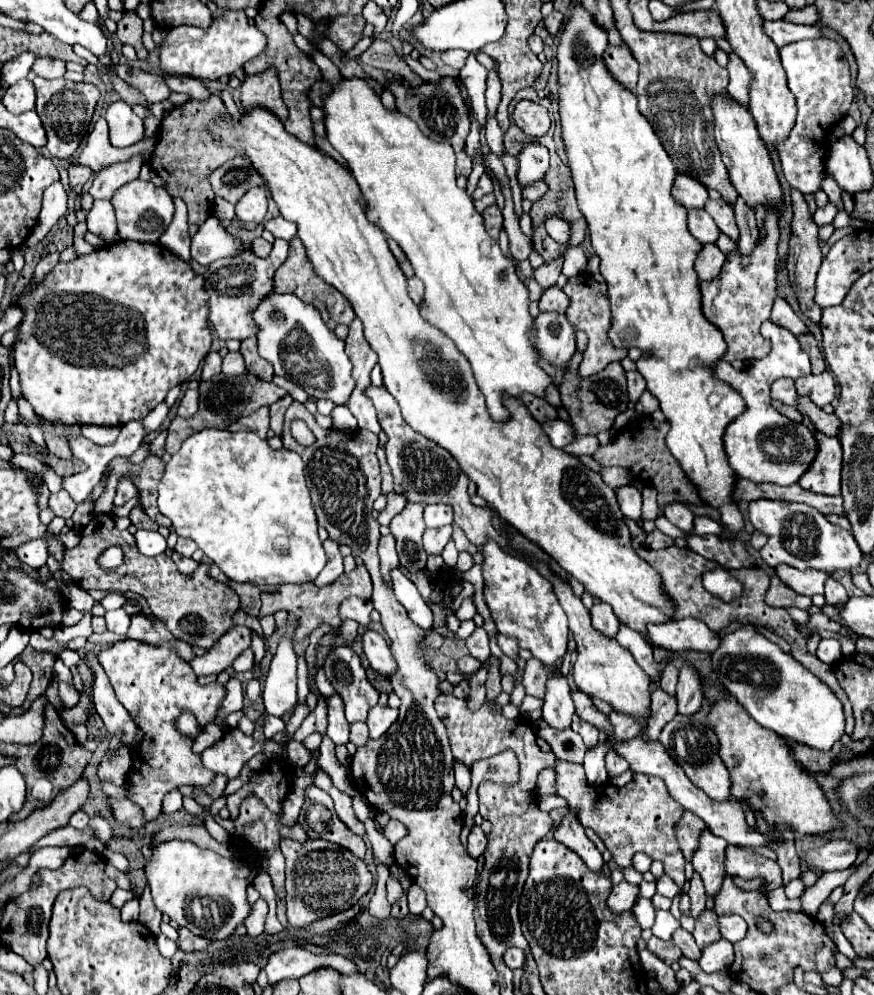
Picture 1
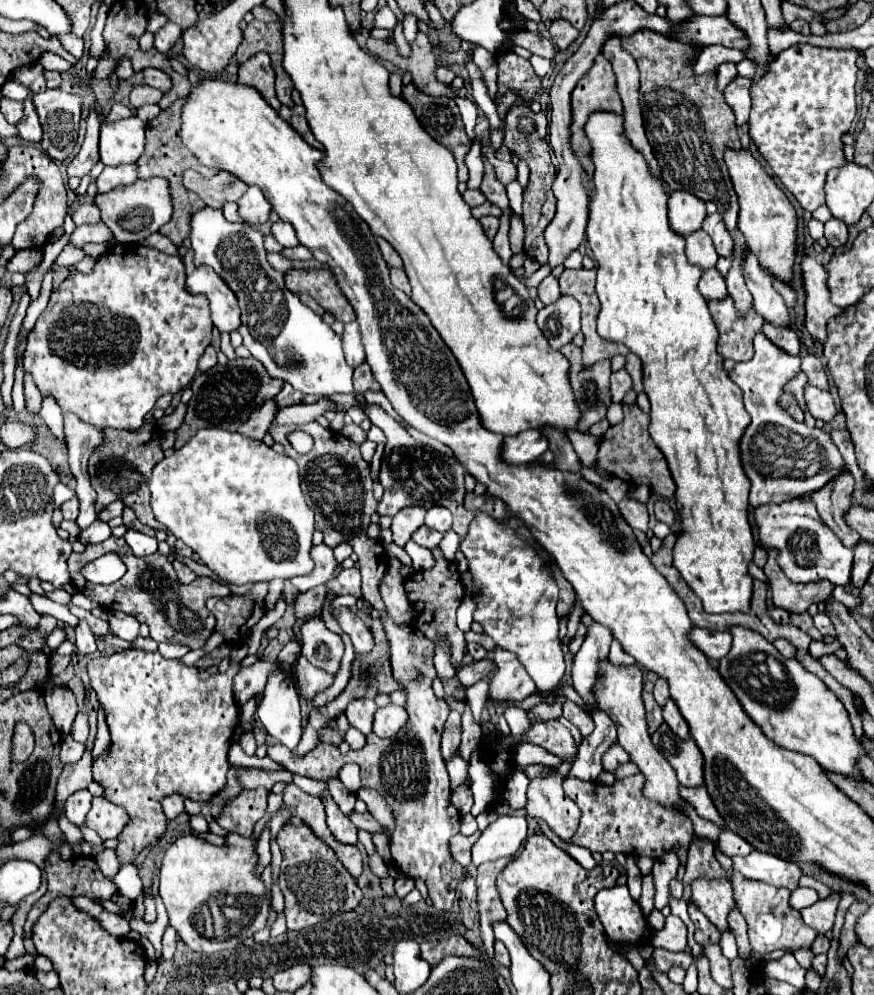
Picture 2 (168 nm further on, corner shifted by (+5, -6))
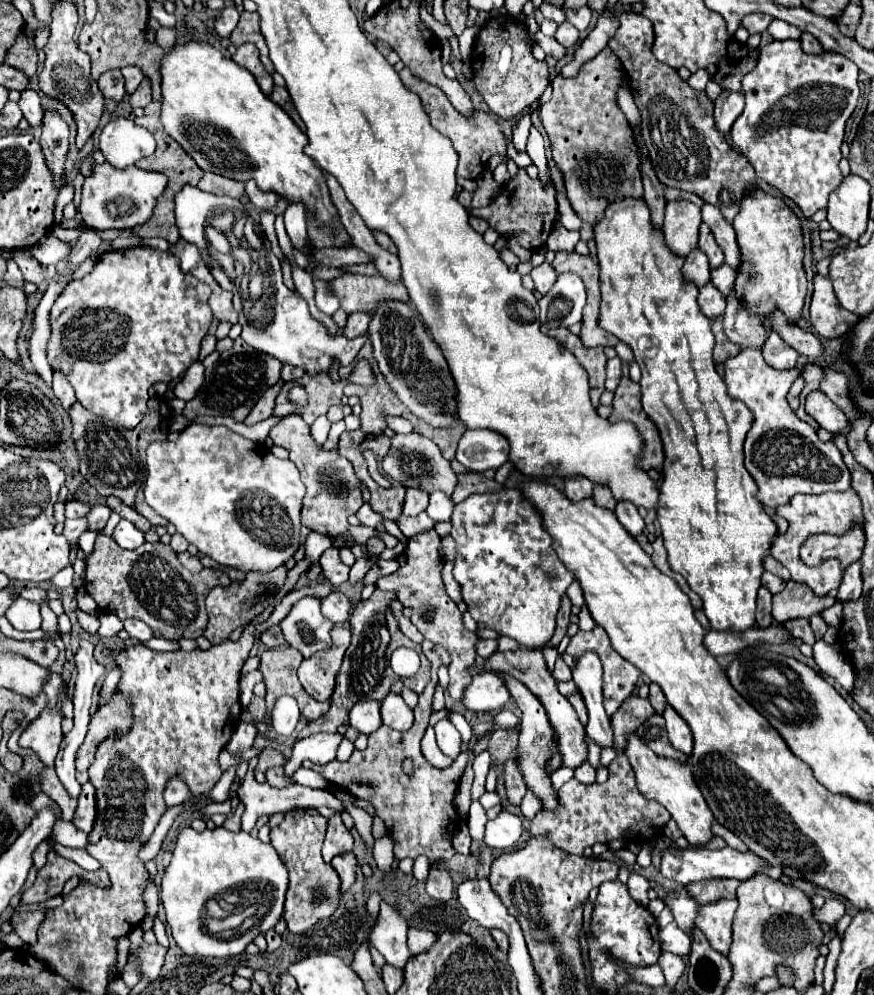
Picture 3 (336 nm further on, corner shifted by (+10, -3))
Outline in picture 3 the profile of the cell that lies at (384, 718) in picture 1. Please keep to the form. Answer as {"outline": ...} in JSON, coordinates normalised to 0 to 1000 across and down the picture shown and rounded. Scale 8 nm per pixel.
{"outline":[[[443,698],[436,705],[436,725],[452,735],[466,735],[473,729],[473,715],[463,709],[459,698]]]}

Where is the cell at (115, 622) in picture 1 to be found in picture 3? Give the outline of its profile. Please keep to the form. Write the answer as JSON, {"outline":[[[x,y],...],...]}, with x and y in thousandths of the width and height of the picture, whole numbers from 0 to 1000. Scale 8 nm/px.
{"outline":[[[143,622],[141,628],[143,628],[143,634],[148,636],[148,640],[152,640],[157,644],[168,644],[175,640],[170,630],[166,626],[161,626],[159,622]]]}

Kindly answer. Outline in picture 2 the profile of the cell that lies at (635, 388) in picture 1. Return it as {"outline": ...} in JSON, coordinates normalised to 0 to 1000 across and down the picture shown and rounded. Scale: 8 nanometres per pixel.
{"outline":[[[707,372],[707,374],[700,374],[700,380],[698,380],[698,394],[700,394],[700,404],[712,404],[714,396],[723,390],[723,380],[716,372]]]}

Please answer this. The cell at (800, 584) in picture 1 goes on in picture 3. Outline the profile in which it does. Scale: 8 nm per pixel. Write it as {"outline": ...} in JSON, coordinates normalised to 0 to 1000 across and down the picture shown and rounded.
{"outline":[[[900,584],[898,592],[894,596],[884,598],[884,620],[891,626],[898,626],[900,622],[926,620],[926,618],[939,616],[942,612],[951,610],[953,606],[955,606],[955,602],[949,600],[949,598],[935,600],[919,586]]]}

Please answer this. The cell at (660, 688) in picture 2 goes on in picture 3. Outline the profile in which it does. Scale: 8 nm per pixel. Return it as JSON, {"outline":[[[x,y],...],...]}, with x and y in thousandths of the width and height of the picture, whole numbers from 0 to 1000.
{"outline":[[[745,686],[745,688],[743,688],[743,705],[745,705],[747,713],[752,715],[752,719],[756,719],[756,715],[759,715],[759,713],[761,713],[761,709],[763,709],[763,705],[761,705],[761,698],[759,698],[756,690],[754,690],[754,688],[749,688],[749,686]]]}

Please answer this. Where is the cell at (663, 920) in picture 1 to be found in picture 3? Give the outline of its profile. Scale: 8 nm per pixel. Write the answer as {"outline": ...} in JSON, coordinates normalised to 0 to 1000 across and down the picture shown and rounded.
{"outline":[[[772,926],[765,928],[763,932],[759,932],[754,942],[756,942],[756,954],[765,956],[770,960],[784,962],[791,954],[791,942]]]}

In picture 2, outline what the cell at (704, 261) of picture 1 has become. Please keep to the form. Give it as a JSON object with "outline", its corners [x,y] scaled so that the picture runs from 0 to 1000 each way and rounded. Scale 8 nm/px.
{"outline":[[[812,269],[812,271],[803,273],[803,279],[801,279],[801,285],[799,285],[799,291],[801,291],[801,295],[808,299],[808,304],[819,302],[819,299],[831,299],[831,297],[833,297],[833,293],[831,293],[831,285],[828,285],[828,279],[822,275],[819,269]]]}

